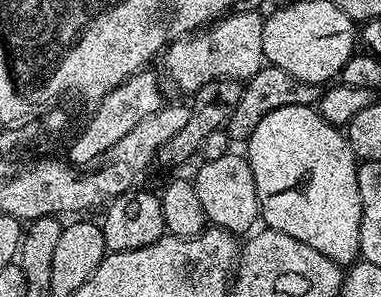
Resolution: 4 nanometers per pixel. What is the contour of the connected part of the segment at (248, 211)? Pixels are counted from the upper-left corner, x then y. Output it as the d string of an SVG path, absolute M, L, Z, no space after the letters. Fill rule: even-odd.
M230 150L214 161L204 161L201 166L197 176L192 177L192 182L195 194L199 194L199 203L203 206L206 221L212 227L224 228L227 232L248 233L254 227L252 224L258 223L261 215L259 194L255 190L255 174L248 159L244 155L236 156L236 151Z

